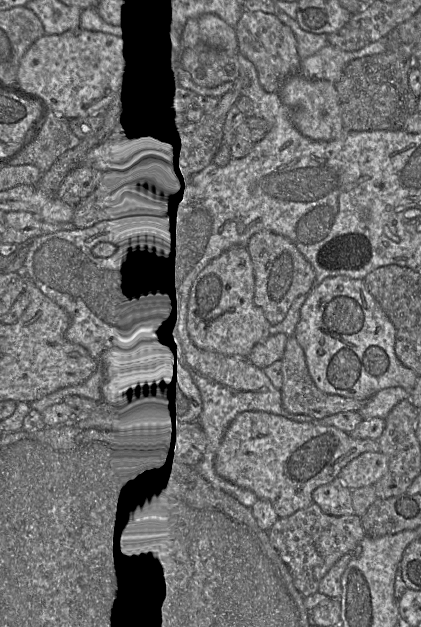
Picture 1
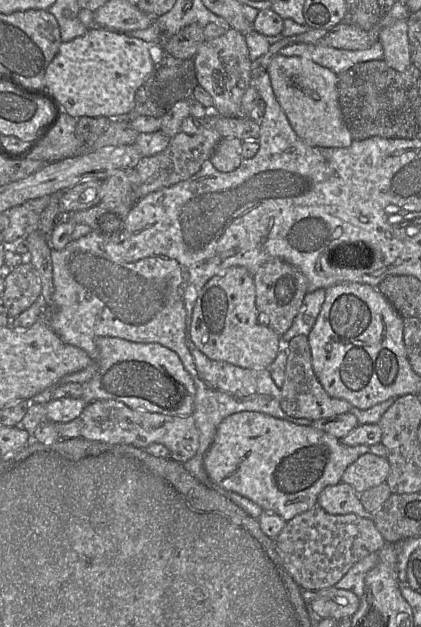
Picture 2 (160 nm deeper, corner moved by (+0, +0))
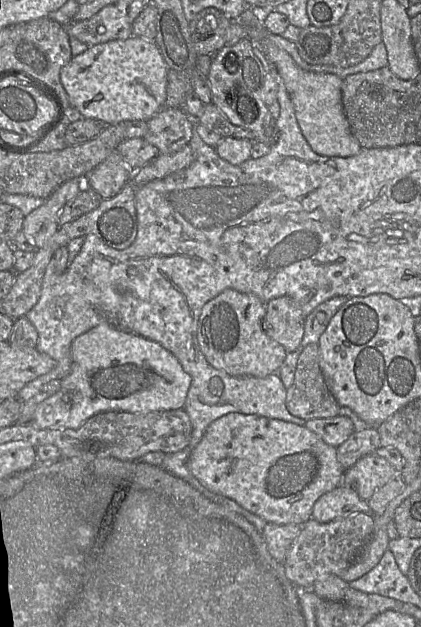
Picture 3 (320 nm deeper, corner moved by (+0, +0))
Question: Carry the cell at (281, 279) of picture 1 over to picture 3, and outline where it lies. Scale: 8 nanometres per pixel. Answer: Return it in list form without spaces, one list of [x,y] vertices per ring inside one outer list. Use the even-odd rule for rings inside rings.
[[[288,296],[268,301],[263,329],[266,334],[287,352],[297,350],[303,340],[305,317],[297,303]]]

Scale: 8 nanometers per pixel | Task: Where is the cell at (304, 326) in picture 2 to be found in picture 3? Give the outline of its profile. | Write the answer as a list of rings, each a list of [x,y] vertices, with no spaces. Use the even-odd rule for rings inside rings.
[[[336,296],[330,298],[305,317],[304,335],[300,346],[318,344],[320,336],[326,330],[331,318],[349,298],[352,297]]]

